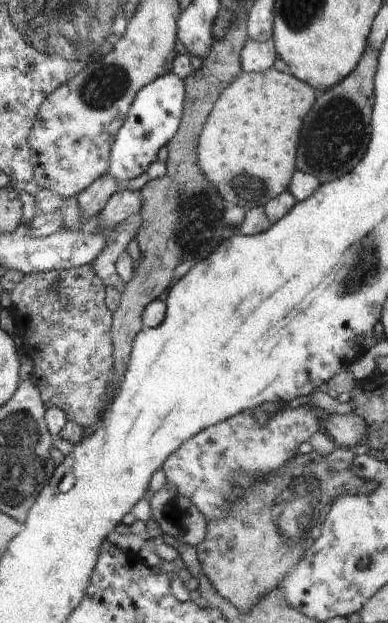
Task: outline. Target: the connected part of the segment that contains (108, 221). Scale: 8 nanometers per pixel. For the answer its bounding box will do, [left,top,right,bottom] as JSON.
[99,186,141,230]

